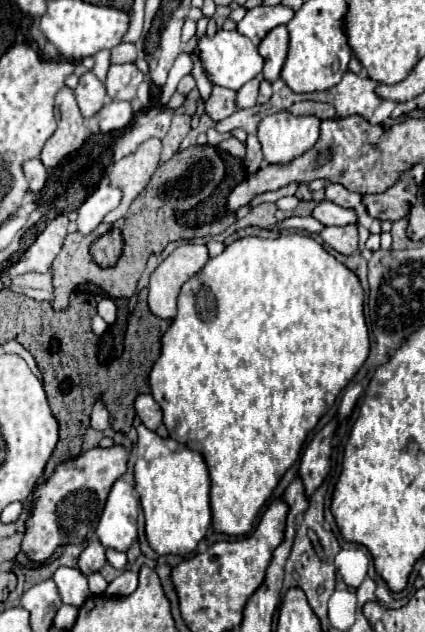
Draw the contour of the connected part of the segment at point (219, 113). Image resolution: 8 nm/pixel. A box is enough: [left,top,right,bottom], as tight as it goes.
[204,87,238,121]

